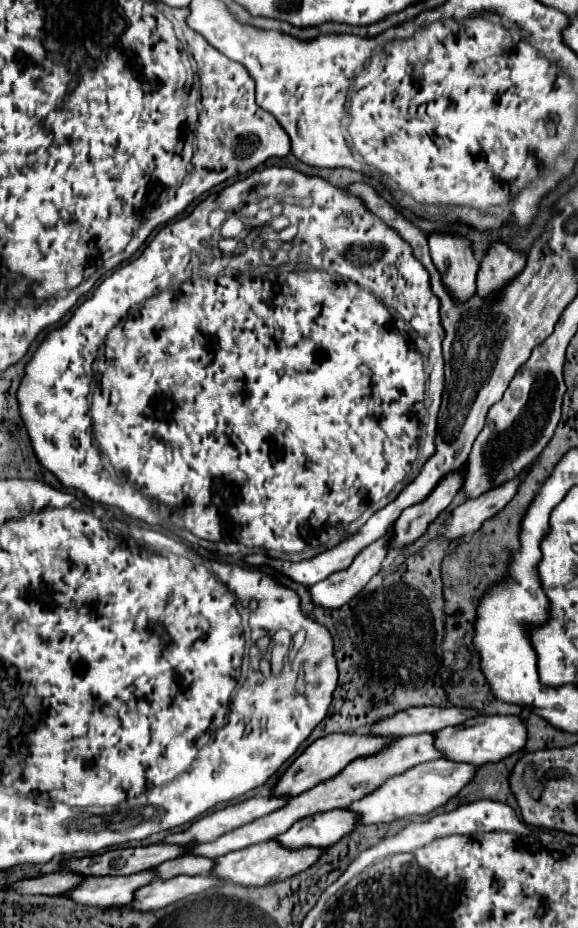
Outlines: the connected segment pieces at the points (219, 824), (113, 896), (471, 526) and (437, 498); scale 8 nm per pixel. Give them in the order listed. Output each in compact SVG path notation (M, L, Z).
M256 796L256 798L244 800L240 804L228 806L224 810L218 810L210 816L196 820L186 832L170 834L170 836L166 836L164 842L170 842L170 844L190 844L192 840L212 842L220 834L226 834L256 818L262 818L274 810L280 810L282 806L286 806L288 800L290 800L290 796Z
M152 868L130 876L104 876L104 878L88 876L84 884L76 888L76 892L72 890L72 894L66 896L88 906L106 908L106 906L127 905L133 900L134 892L152 880L156 880L156 870Z
M524 468L520 476L516 476L516 480L508 480L508 484L500 484L500 488L492 488L492 492L484 492L484 496L478 496L476 500L468 500L460 504L454 510L450 524L446 524L444 536L460 538L460 536L466 536L468 532L472 534L480 530L484 520L496 516L514 498L526 474L528 474L528 468Z
M466 464L460 466L460 470L444 476L444 480L440 480L440 484L436 484L436 488L420 504L414 504L412 508L406 508L400 514L400 518L396 520L392 548L408 546L410 542L414 542L418 536L422 536L426 532L430 522L436 520L436 516L460 492L460 488L464 484L464 472L466 472Z

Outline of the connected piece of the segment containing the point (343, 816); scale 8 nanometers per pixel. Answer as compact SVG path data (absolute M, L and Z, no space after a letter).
M328 810L298 820L288 832L280 834L276 840L286 848L294 850L302 846L328 848L348 836L348 832L354 832L358 822L360 816L352 810Z

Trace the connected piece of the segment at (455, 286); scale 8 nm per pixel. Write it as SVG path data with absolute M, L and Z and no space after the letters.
M432 234L428 238L430 256L436 270L442 276L444 286L454 302L470 300L476 292L478 260L474 258L470 244L462 236Z

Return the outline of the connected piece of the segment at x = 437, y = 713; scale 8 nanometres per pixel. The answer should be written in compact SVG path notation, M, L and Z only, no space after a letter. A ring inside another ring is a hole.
M422 706L422 708L410 708L404 712L398 712L396 716L388 716L372 726L370 734L376 736L410 736L410 734L422 734L422 732L438 732L446 726L462 724L466 718L472 718L476 714L466 716L456 706Z

